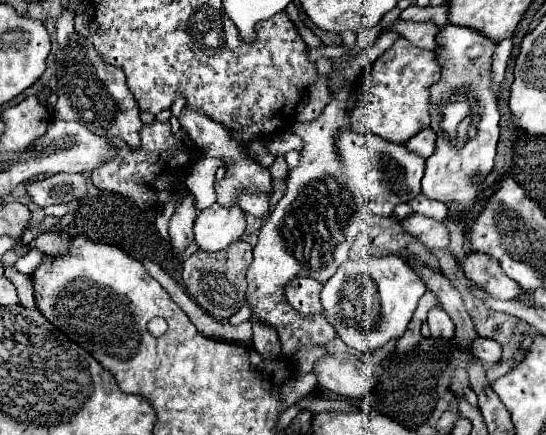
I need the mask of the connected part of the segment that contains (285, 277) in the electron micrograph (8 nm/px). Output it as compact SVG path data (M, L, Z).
M344 86L340 92L332 94L332 100L316 120L294 124L294 134L304 142L302 158L300 164L290 170L286 194L260 228L258 244L254 246L254 260L246 272L246 302L252 318L278 332L282 354L286 358L292 358L302 346L328 344L336 338L336 332L322 314L300 316L292 306L288 306L284 288L292 278L314 278L324 284L334 276L338 266L348 260L348 250L356 240L362 216L358 214L356 198L346 184L348 180L344 176L342 160L336 152L336 134L350 128L354 104L356 94L352 94L350 86Z

